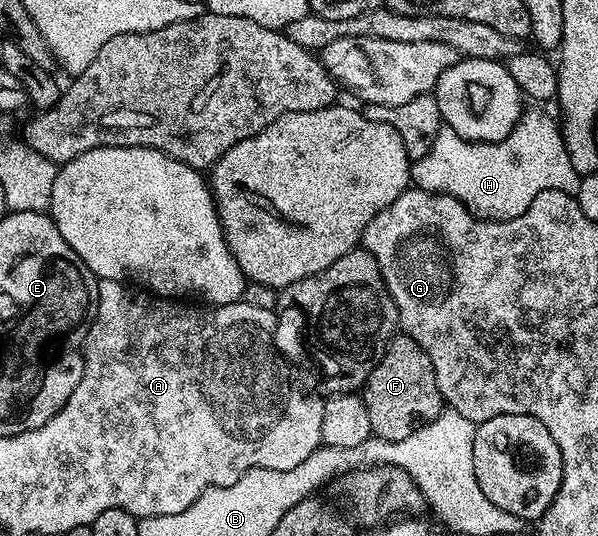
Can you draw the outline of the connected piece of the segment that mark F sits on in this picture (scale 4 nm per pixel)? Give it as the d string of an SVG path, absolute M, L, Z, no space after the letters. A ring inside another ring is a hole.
M406 334L392 336L382 358L375 363L363 385L361 397L368 410L371 431L380 440L409 438L409 434L421 427L420 422L436 420L445 408L429 354L425 354L425 350L421 350L421 346Z

